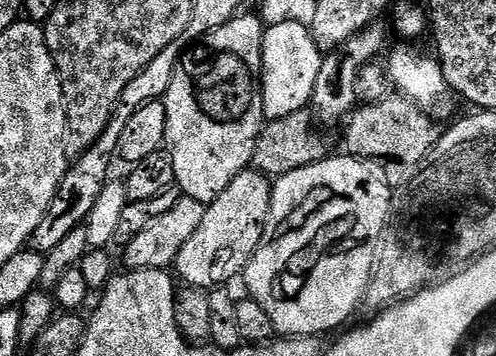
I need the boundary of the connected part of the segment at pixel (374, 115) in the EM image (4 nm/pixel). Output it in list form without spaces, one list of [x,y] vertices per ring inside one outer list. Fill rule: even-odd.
[[[401,94],[393,95],[387,100],[378,100],[375,104],[363,103],[355,107],[344,124],[345,151],[356,160],[382,164],[380,172],[386,183],[391,189],[400,190],[418,173],[427,154],[436,146],[440,128],[434,125],[427,109],[418,107]]]

